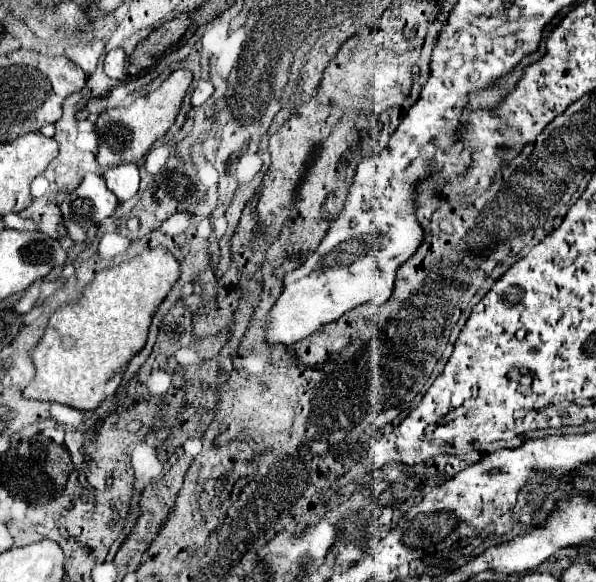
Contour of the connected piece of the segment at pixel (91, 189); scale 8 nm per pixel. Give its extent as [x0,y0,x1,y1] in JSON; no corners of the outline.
[62,173,118,227]

